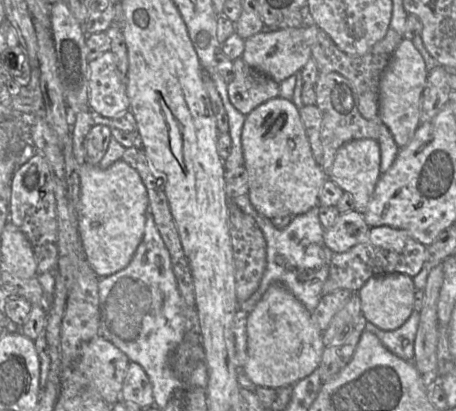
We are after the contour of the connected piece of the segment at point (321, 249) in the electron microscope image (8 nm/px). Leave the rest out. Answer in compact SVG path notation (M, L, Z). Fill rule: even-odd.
M247 195L230 199L244 213L252 216L261 229L267 243L267 265L258 290L240 304L239 310L250 312L261 299L272 283L280 283L286 287L312 313L322 296L322 288L329 276L334 253L325 245L324 228L319 220L319 207L293 217L284 229L277 229L271 219L259 215L249 201Z

